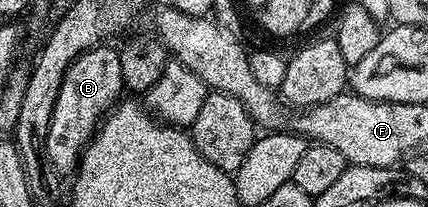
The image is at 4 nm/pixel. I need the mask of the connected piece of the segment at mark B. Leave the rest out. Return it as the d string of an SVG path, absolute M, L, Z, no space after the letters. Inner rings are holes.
M99 46L89 48L74 59L72 66L60 82L60 96L56 98L56 108L52 110L52 122L48 126L45 157L49 167L58 172L73 173L82 158L82 151L98 130L106 113L119 103L124 92L122 71L120 70L119 49Z

